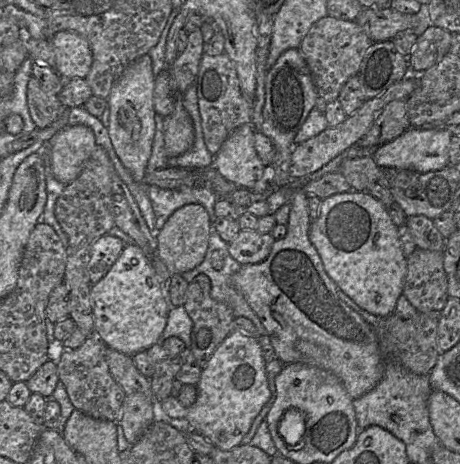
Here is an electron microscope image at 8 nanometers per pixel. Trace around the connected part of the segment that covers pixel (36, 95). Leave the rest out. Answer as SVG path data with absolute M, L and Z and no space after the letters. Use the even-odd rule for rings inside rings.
M33 76L27 85L27 104L31 118L38 129L50 126L64 110L69 110L61 104L58 96L47 94Z

